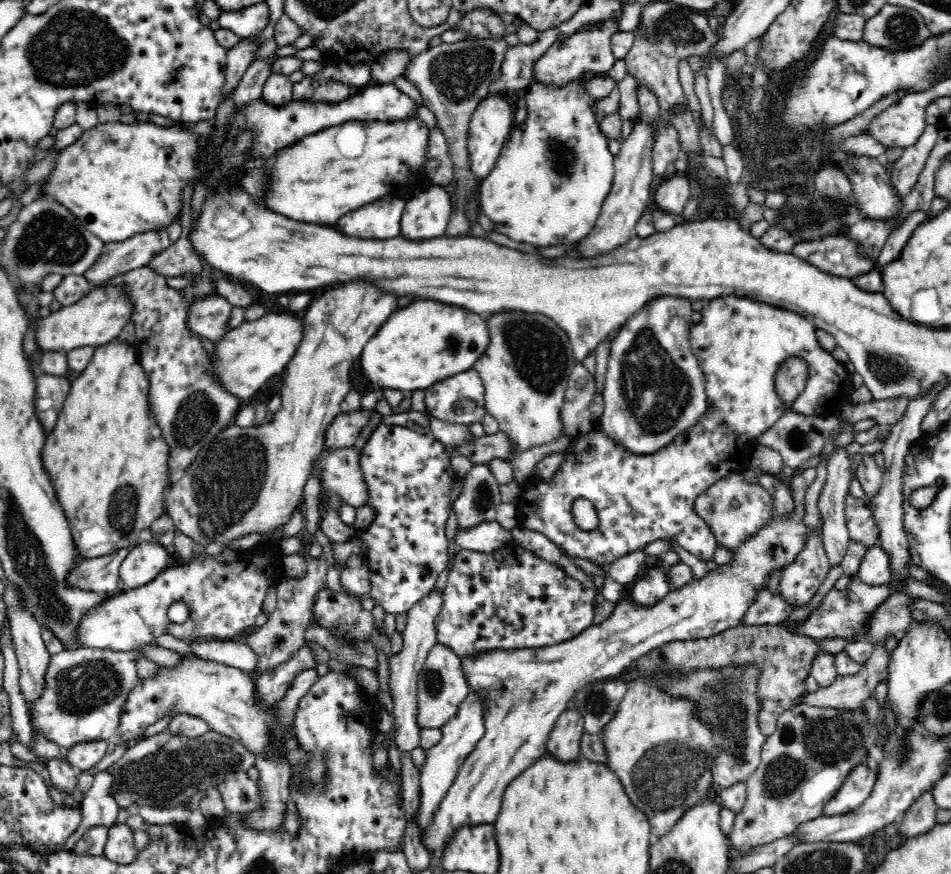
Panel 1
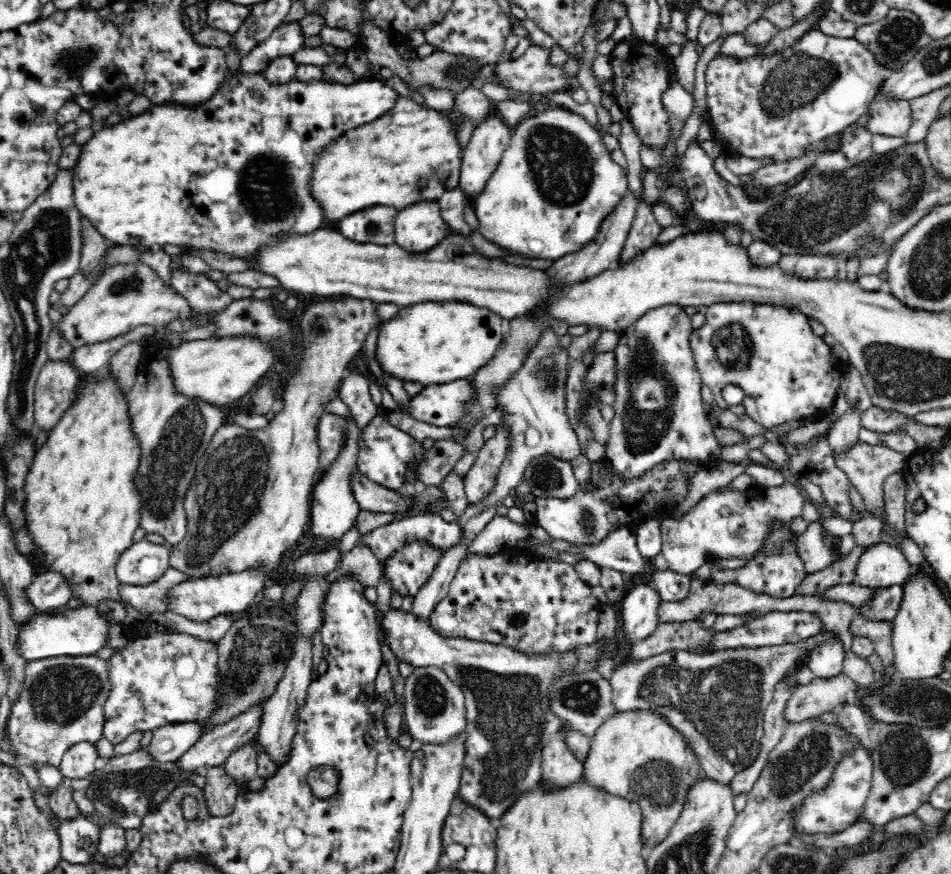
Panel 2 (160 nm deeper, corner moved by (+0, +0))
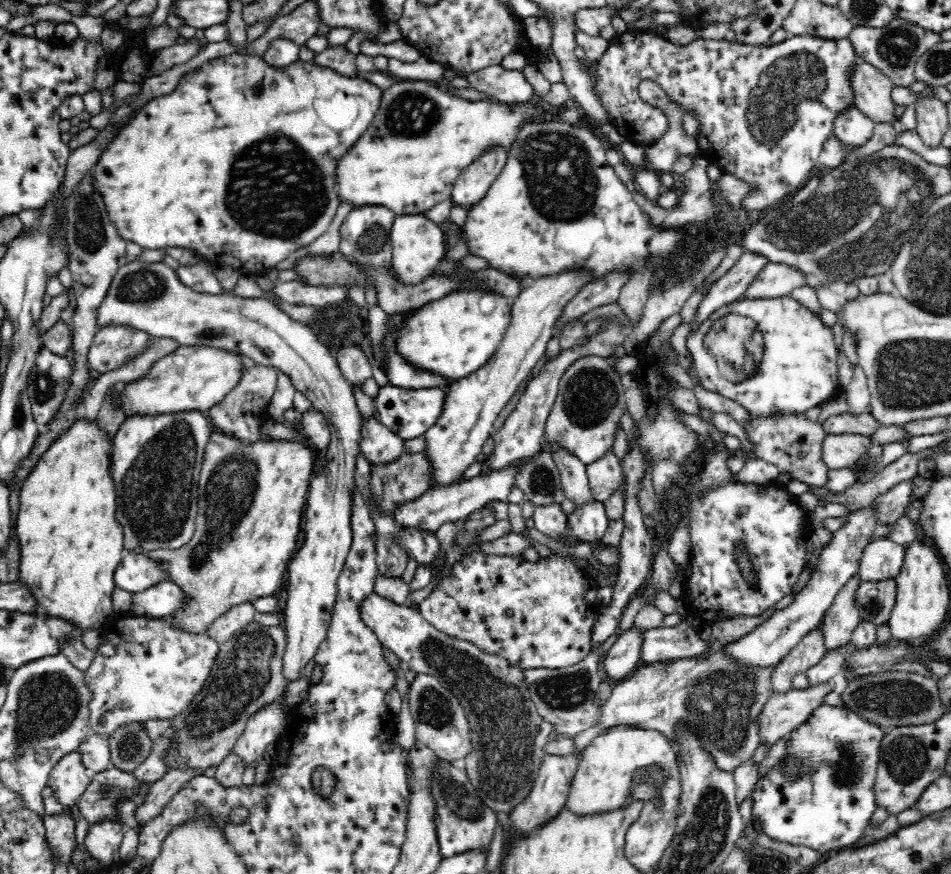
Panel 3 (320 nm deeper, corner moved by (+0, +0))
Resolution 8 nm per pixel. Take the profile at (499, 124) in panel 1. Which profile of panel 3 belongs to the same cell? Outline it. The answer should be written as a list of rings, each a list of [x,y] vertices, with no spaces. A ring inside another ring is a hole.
[[[504,147],[488,149],[479,159],[464,168],[452,185],[450,199],[454,206],[469,208],[480,202],[504,168],[507,156],[508,151]]]

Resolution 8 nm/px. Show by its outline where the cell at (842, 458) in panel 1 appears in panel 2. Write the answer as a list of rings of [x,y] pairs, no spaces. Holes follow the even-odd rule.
[[[848,404],[848,408],[835,420],[826,436],[833,452],[844,452],[854,442],[858,442],[860,428],[862,428],[861,412],[856,406],[849,406]]]

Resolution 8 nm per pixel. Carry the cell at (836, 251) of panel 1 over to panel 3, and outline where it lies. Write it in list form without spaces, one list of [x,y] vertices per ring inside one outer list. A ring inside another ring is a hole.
[[[769,262],[744,290],[744,299],[773,299],[791,294],[795,288],[806,285],[809,279],[790,266]]]

